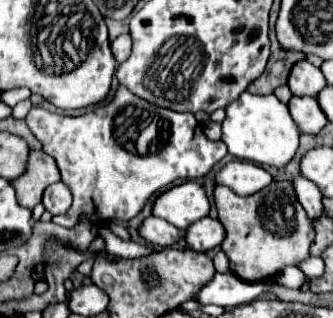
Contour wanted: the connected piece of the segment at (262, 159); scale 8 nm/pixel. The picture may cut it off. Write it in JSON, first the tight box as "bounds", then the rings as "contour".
{"bounds":[221,91,299,167],"contour":[[[245,91],[225,109],[225,119],[221,123],[221,141],[237,159],[245,159],[257,165],[283,167],[293,159],[299,147],[299,131],[287,111],[287,105],[281,103],[275,95],[251,95]]]}

